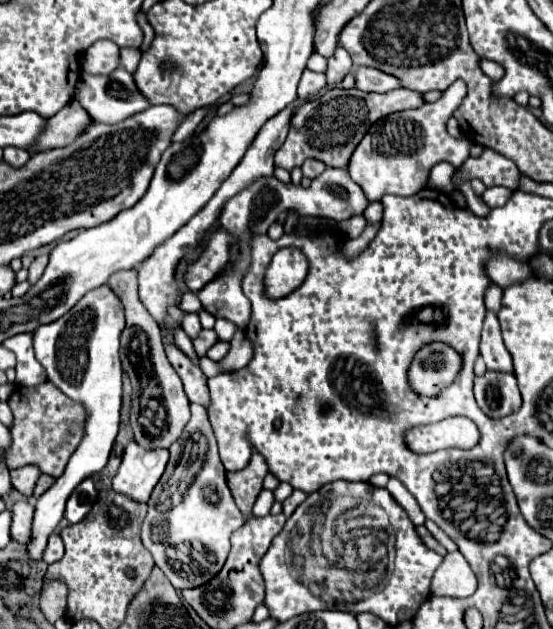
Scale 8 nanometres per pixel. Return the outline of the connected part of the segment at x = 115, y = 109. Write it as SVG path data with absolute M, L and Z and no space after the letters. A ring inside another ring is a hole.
M118 67L112 75L106 75L106 77L82 75L82 87L76 89L76 99L90 113L90 117L94 121L108 123L108 125L120 123L120 121L132 117L134 113L140 113L140 111L150 107L150 101L136 87L134 77L130 73L126 73L122 67Z

